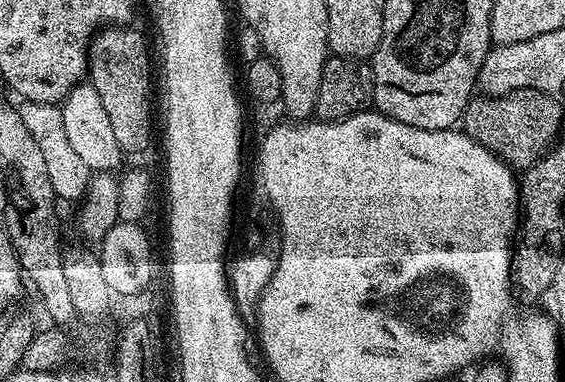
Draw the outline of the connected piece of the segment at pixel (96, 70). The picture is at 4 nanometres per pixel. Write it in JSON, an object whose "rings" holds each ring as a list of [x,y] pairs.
{"rings":[[[105,27],[89,42],[88,84],[99,91],[108,121],[115,131],[115,143],[125,155],[141,153],[149,145],[149,45],[145,37],[133,27]]]}

